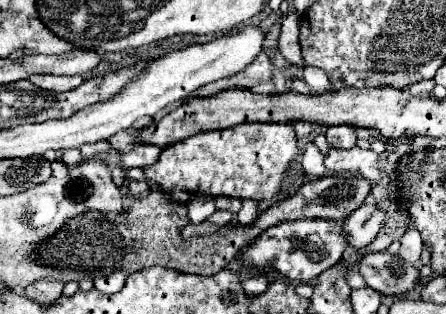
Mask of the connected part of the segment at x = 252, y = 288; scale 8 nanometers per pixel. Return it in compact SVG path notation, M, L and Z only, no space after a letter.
M262 274L262 276L256 276L256 278L248 278L248 280L242 282L242 286L252 296L260 294L260 292L264 292L268 288L268 274Z

